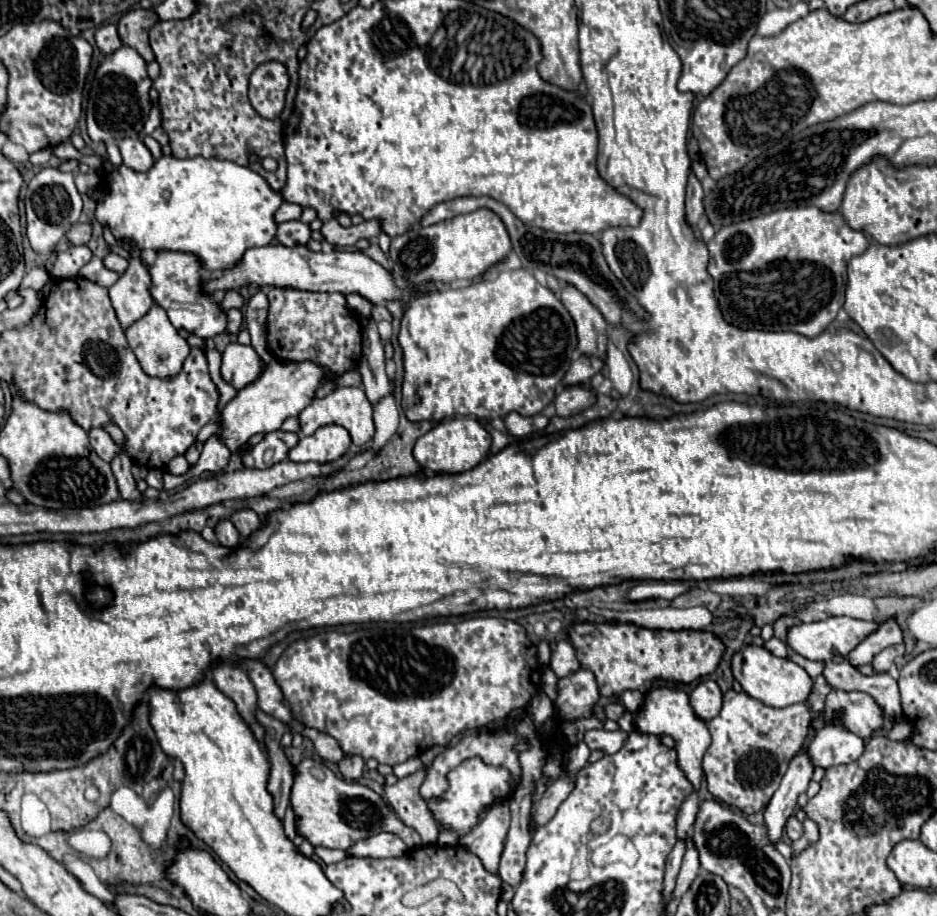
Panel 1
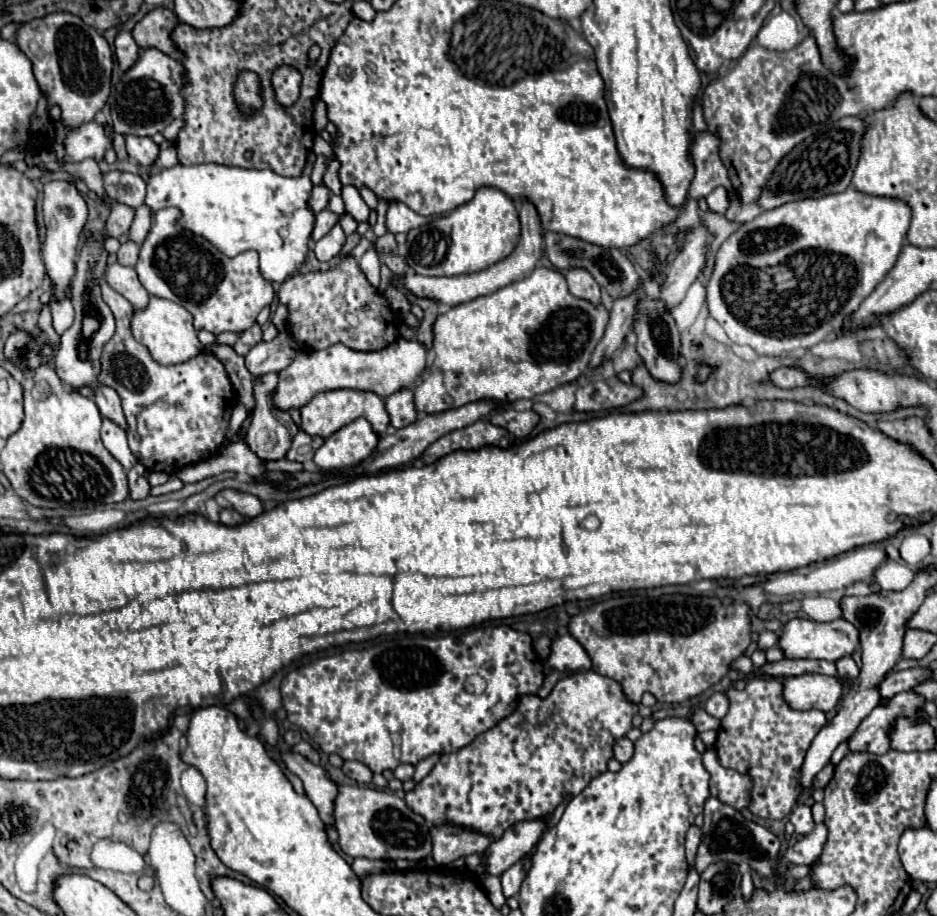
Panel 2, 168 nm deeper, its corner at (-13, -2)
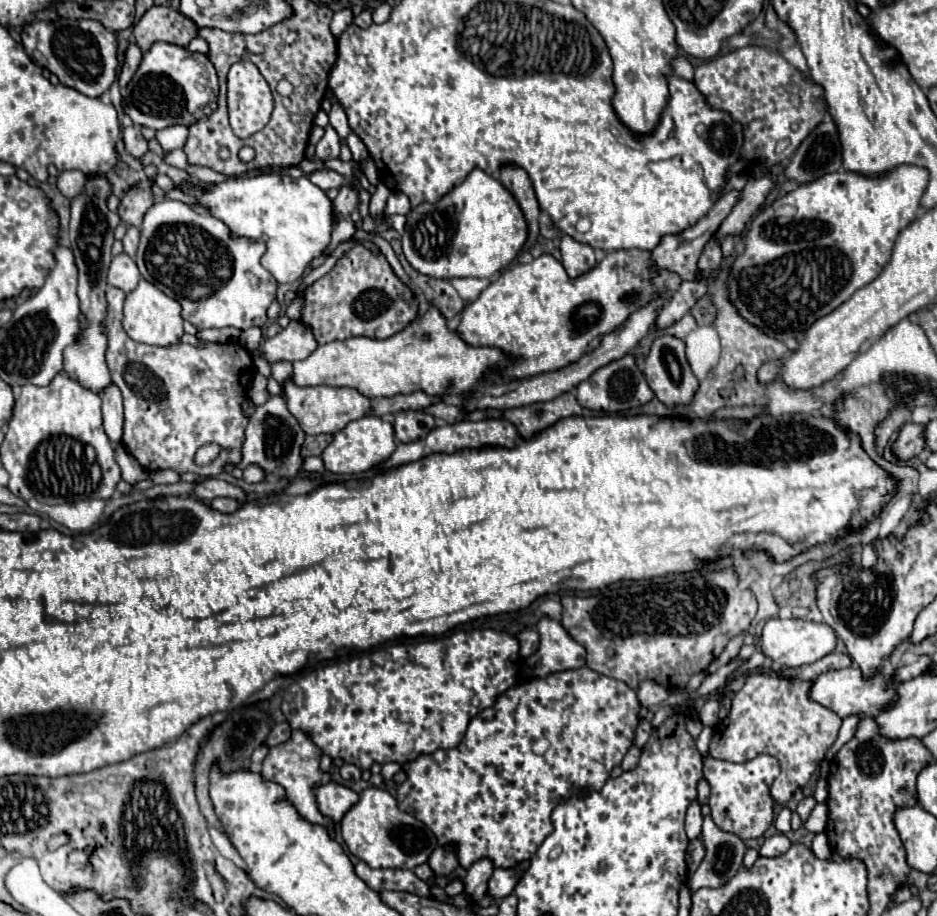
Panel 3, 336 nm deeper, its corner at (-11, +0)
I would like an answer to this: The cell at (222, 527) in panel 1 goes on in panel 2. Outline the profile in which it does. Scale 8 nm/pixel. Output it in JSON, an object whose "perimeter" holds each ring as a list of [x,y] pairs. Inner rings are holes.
{"perimeter":[[[224,509],[224,511],[220,513],[220,523],[228,525],[228,527],[236,527],[236,525],[242,525],[244,521],[246,521],[246,519],[244,519],[240,513],[232,511],[232,509]]]}

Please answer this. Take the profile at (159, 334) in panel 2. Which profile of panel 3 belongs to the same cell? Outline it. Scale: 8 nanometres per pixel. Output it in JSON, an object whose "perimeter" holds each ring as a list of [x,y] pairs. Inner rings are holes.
{"perimeter":[[[140,279],[138,287],[126,295],[122,325],[124,325],[124,331],[128,333],[128,337],[132,337],[134,341],[148,343],[148,345],[160,345],[160,347],[178,343],[178,339],[184,335],[182,323],[184,321],[180,317],[180,305],[174,299],[170,299],[168,295],[164,295],[158,287],[148,283],[146,279]]]}

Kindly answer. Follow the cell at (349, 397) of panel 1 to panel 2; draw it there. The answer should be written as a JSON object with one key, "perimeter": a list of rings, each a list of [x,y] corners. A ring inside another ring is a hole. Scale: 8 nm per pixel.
{"perimeter":[[[336,389],[336,391],[318,393],[308,405],[304,405],[300,409],[300,413],[302,413],[302,431],[306,431],[308,435],[314,435],[314,437],[322,437],[322,439],[330,437],[334,431],[356,421],[358,417],[368,419],[372,425],[372,431],[376,435],[382,435],[390,423],[388,413],[384,409],[384,401],[376,393],[354,391],[354,389]]]}

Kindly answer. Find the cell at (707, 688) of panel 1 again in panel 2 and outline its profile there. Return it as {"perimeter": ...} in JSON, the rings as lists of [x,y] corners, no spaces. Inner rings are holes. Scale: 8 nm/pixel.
{"perimeter":[[[716,691],[716,693],[712,693],[712,695],[708,697],[704,709],[706,709],[708,715],[712,715],[712,717],[716,717],[716,719],[722,719],[722,717],[728,713],[728,709],[730,709],[730,701],[728,701],[726,693]]]}

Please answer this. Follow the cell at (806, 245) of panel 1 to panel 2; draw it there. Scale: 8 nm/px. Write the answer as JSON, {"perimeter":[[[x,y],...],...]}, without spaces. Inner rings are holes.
{"perimeter":[[[848,187],[844,193],[836,193],[832,197],[820,197],[812,201],[794,201],[788,205],[782,205],[780,209],[772,209],[768,213],[758,215],[754,221],[740,225],[720,247],[714,263],[714,271],[710,275],[708,283],[708,307],[710,315],[724,327],[726,335],[738,343],[738,345],[750,345],[760,355],[780,355],[784,351],[794,349],[808,349],[824,339],[828,339],[834,333],[842,331],[844,321],[860,307],[860,303],[876,289],[876,285],[886,277],[886,273],[894,267],[898,253],[906,241],[910,225],[910,209],[904,205],[904,201],[888,201],[886,197],[864,197],[864,193],[856,193],[856,189]]]}

